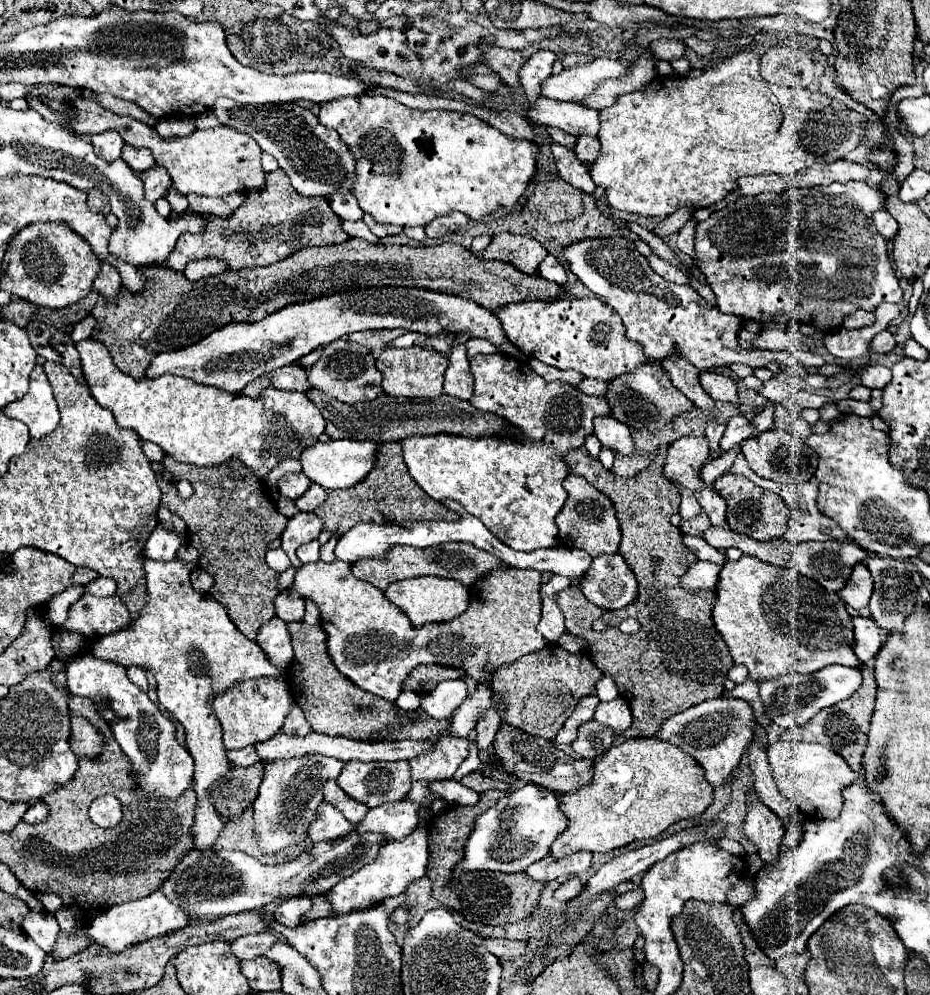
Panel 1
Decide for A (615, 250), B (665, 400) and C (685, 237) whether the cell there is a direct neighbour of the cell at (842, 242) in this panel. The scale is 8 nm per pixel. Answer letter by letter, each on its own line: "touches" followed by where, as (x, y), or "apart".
A: touches (729, 313)
B: apart
C: touches (694, 239)

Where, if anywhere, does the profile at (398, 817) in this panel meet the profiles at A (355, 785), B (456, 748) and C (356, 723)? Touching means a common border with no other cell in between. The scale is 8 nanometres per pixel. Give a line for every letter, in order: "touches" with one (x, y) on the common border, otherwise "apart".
A: touches (387, 802)
B: touches (414, 801)
C: apart

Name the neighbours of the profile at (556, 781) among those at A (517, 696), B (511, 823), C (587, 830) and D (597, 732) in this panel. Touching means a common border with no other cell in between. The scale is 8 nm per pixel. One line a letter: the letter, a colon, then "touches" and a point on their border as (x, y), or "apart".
A: touches (526, 732)
B: touches (549, 788)
C: touches (582, 785)
D: touches (588, 758)

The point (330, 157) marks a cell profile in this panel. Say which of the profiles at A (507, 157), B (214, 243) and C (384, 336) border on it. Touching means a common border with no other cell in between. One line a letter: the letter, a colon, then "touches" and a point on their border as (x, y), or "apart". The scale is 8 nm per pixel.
A: touches (348, 146)
B: touches (296, 190)
C: apart

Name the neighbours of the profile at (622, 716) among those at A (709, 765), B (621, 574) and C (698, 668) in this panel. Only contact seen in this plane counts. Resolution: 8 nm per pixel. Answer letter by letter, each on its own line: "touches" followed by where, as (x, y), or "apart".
A: apart
B: apart
C: touches (631, 713)

